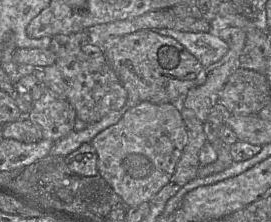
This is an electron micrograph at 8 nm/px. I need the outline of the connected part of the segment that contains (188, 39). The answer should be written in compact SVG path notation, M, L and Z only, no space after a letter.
M168 28L156 31L160 35L172 37L181 43L203 67L219 61L228 51L228 44L215 31L186 32Z

